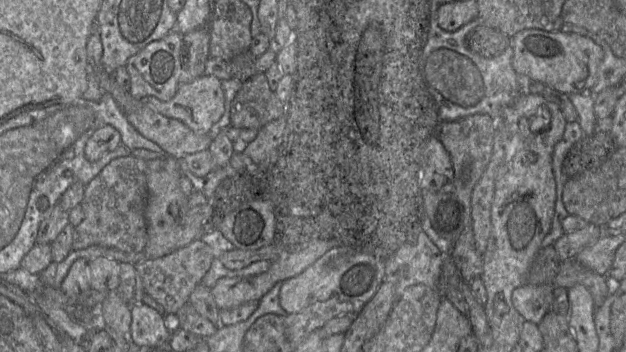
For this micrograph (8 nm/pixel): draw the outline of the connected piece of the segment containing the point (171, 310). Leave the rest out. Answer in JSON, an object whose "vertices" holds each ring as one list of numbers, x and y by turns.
{"vertices":[[195,239,187,246,166,256,146,259,135,266,141,277,145,293,163,307,166,316,175,315,188,302,191,292,201,282,214,258,212,248,201,239]]}

